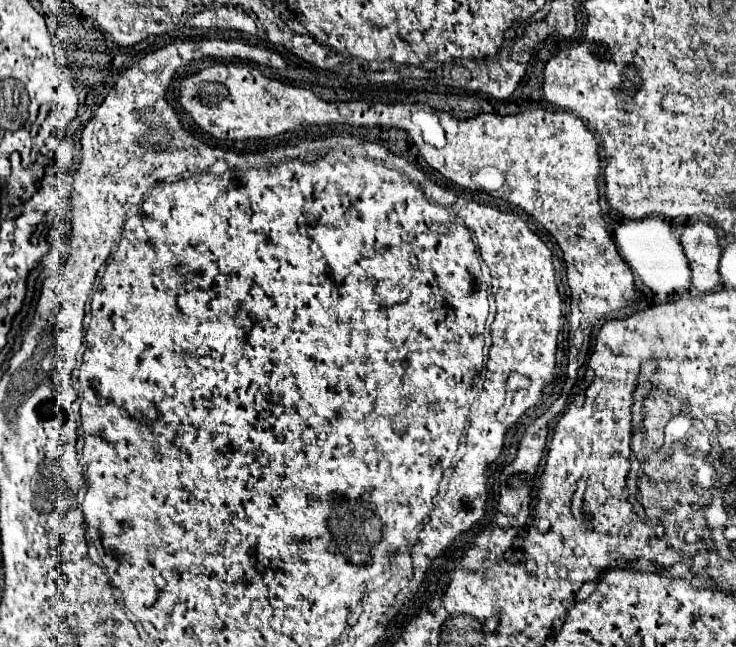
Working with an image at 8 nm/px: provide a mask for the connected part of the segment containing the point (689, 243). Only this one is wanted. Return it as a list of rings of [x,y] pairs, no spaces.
[[[696,222],[682,234],[682,246],[692,272],[692,284],[700,292],[710,292],[720,284],[718,262],[720,242],[710,224]]]

